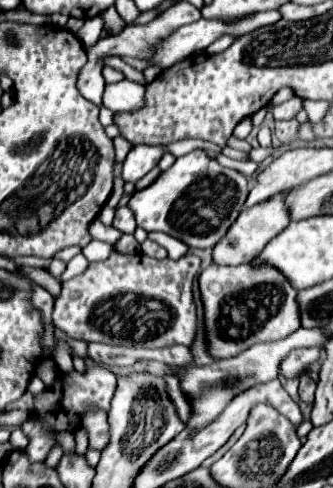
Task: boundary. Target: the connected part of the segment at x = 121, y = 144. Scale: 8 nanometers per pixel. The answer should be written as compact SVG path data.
M118 136L118 138L114 138L114 146L116 146L116 160L122 164L124 162L124 158L126 158L126 154L128 154L128 150L130 148L134 148L134 144L130 144L126 138L122 138L122 136Z

